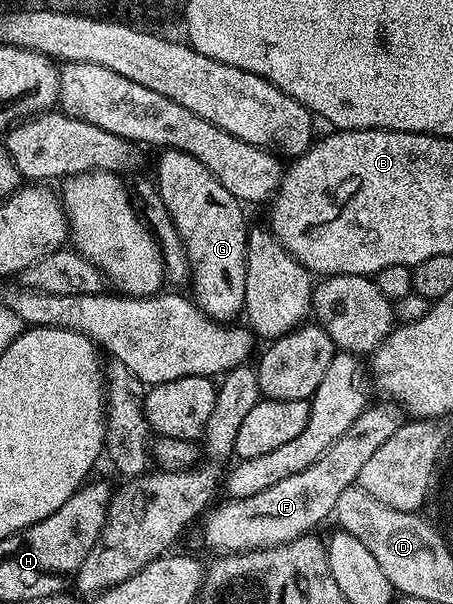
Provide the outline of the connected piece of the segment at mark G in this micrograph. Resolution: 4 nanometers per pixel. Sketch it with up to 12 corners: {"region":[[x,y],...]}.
{"region":[[165,148],[154,183],[186,246],[195,304],[244,312],[249,221],[198,158]]}

